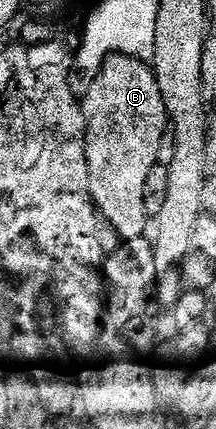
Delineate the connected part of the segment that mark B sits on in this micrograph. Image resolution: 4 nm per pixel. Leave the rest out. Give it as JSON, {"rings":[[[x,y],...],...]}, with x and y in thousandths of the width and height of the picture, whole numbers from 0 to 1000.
{"rings":[[[523,126],[486,140],[463,170],[426,179],[380,224],[380,249],[398,387],[449,497],[495,529],[505,522],[556,548],[560,562],[671,548],[694,494],[685,503],[667,445],[704,389],[727,389],[741,333],[787,289],[718,166],[671,142]]]}

